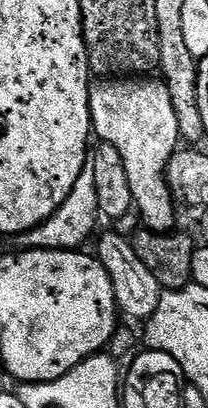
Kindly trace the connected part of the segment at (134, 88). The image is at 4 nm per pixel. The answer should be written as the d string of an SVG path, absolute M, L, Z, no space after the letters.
M97 79L89 86L89 110L93 116L93 133L101 136L102 142L111 144L123 158L127 171L127 183L131 183L131 195L136 212L141 212L144 228L154 233L168 233L177 221L177 209L169 182L165 179L165 168L171 155L176 153L183 138L179 131L179 119L175 119L175 107L171 103L171 91L164 80L153 79Z

